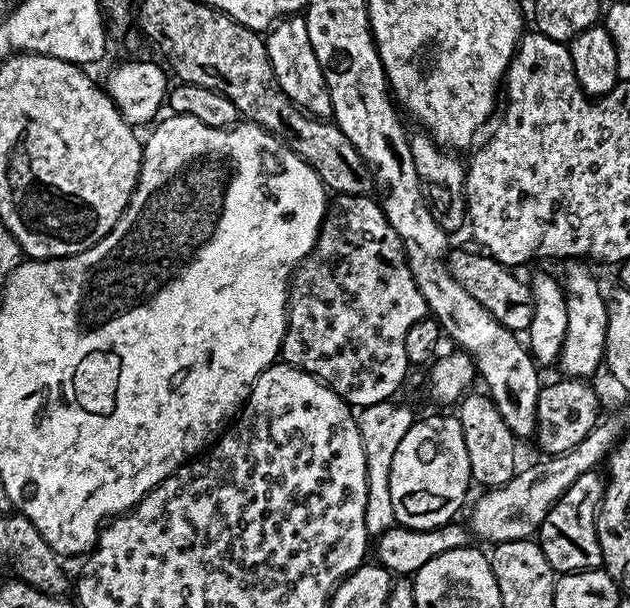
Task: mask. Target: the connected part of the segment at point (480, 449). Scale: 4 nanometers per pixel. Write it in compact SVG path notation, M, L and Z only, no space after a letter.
M468 393L458 404L457 418L461 421L461 433L465 433L465 449L469 452L471 478L480 488L504 487L515 476L515 443L517 436L505 425L505 417L486 393Z

